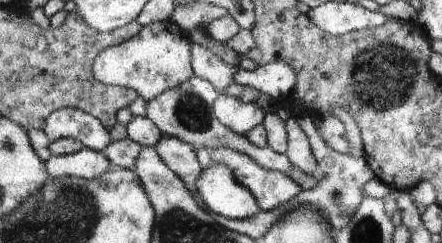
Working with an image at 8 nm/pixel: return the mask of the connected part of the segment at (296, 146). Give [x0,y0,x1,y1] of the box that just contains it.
[283,117,317,175]

